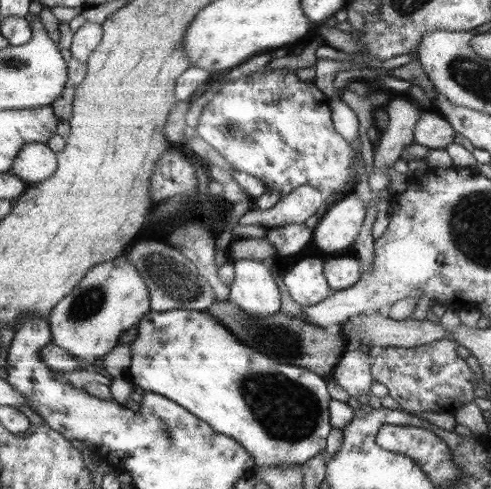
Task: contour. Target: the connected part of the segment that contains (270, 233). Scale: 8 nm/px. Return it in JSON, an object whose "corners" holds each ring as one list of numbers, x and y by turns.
{"corners":[[305,223,287,224,267,229,265,237,270,241,270,244,276,245,279,256,290,256,308,244,308,240,313,238,313,229,308,230]]}

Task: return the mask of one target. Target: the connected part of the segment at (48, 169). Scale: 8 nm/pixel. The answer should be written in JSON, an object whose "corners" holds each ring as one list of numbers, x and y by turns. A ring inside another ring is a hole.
{"corners":[[46,142,25,144,14,159,11,171,24,183,36,186,49,179,57,171,57,153]]}

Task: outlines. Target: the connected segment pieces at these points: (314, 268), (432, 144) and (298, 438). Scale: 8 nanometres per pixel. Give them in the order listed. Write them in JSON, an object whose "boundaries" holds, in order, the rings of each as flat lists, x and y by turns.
{"boundaries":[[[304,258,281,273,292,300,303,307,318,304,335,292,327,283,320,258]],[[424,111,414,127,414,143,432,149,445,149,454,143,455,128,437,111]],[[150,310,137,327,136,337,130,343,131,365,126,374,132,384,145,392,176,401,204,420,214,432,233,437,252,454,258,468,304,465,325,451,332,431,328,414,332,394,329,393,329,382,321,374,298,365,282,364,274,357,252,350,206,311]]]}

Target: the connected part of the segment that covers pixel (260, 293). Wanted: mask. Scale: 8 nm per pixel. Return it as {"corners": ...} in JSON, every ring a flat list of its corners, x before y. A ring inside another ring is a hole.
{"corners":[[242,259,231,262,235,279,229,287,229,301,237,304,245,313,260,318,280,312,280,288,274,279,276,271,265,261]]}

